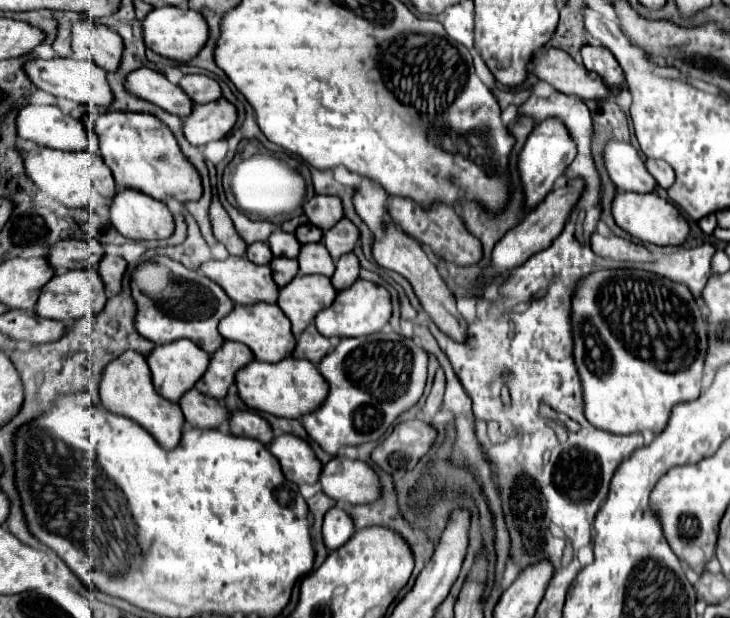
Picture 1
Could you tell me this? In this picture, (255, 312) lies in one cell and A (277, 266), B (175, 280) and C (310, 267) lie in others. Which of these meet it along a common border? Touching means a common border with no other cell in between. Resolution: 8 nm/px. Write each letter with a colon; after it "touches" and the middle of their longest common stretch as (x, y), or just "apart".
A: apart
B: touches (220, 320)
C: apart

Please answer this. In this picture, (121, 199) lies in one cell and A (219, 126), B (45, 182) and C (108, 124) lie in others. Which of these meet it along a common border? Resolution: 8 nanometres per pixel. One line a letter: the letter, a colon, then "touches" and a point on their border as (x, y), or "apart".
A: apart
B: touches (111, 199)
C: touches (142, 193)

